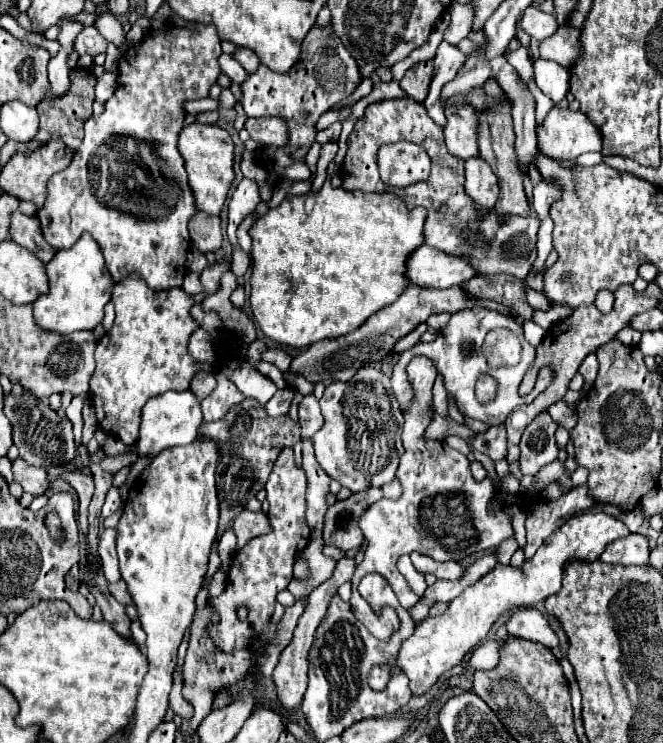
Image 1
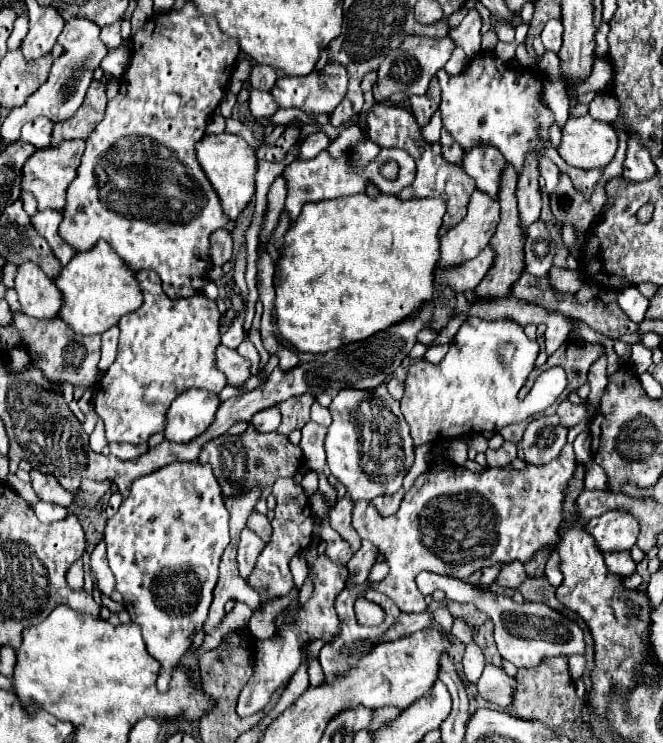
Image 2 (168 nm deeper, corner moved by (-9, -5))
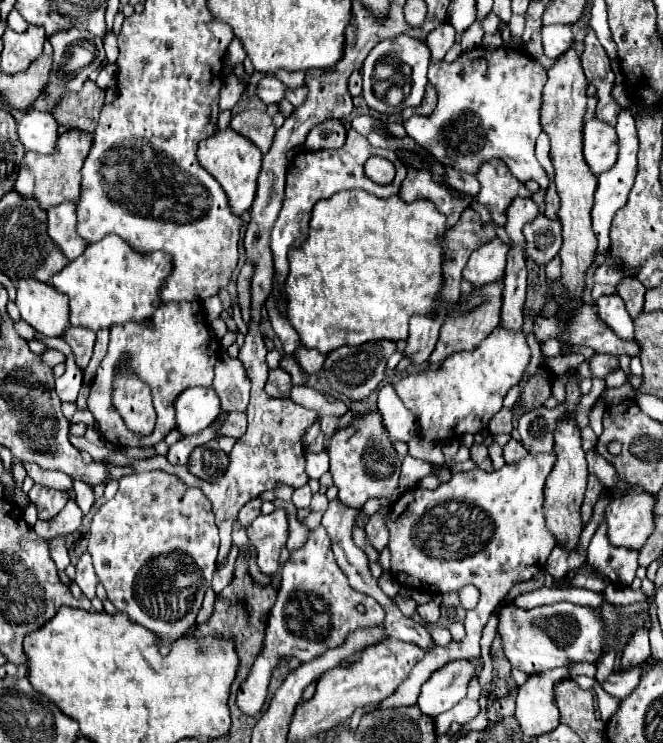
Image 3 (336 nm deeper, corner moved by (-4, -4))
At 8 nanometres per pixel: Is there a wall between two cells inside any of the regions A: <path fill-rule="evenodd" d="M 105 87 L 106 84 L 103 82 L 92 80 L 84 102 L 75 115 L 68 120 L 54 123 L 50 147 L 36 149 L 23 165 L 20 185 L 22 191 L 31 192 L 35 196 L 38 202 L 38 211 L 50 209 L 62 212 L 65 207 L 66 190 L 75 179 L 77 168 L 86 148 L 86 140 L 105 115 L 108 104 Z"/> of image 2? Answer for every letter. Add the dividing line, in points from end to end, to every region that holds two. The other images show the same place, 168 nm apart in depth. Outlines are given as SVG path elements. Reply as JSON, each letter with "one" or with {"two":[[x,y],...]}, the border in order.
{"A":{"two":[[85,141],[82,139],[65,139],[54,146],[50,146]]}}

